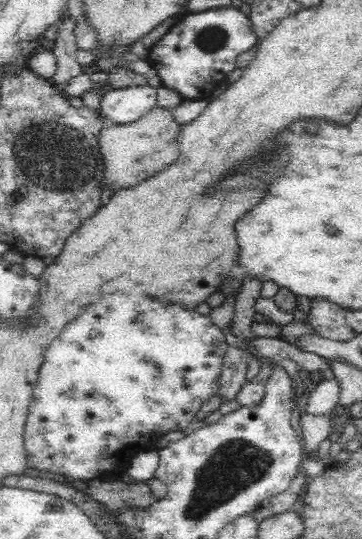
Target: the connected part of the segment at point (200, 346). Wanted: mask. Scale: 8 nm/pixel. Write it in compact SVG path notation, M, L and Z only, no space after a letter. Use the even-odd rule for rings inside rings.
M110 293L101 298L93 299L85 306L82 313L71 320L55 341L51 342L45 352L44 361L39 369L37 385L32 395L32 402L28 407L28 419L25 423L23 442L26 447L26 461L31 461L31 469L63 475L73 481L87 481L95 478L116 478L126 473L131 458L141 451L154 448L155 439L159 435L166 435L171 431L184 431L195 421L201 407L221 389L221 373L225 363L225 353L229 349L224 331L217 327L210 317L202 315L196 309L185 309L179 304L163 305L160 301L147 301L147 297L137 297L129 293Z

